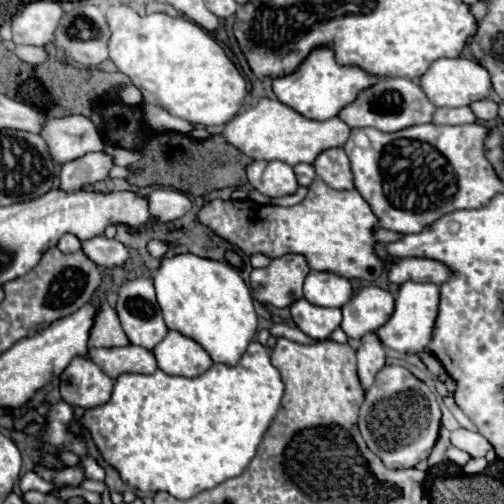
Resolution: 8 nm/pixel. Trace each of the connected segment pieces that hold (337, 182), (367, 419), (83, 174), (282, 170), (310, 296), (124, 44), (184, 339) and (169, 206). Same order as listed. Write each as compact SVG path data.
M342 148L322 152L314 162L318 178L322 178L334 190L354 190L354 174L350 160Z
M384 366L360 408L360 434L386 468L414 468L426 460L438 440L440 406L432 390L402 366Z
M90 152L86 156L80 156L78 160L66 162L62 166L60 188L64 190L84 188L92 182L106 178L112 166L114 166L114 158L106 152Z
M254 160L246 166L246 174L252 188L270 198L290 196L298 190L298 180L292 166L276 160Z
M310 272L304 282L304 298L316 306L342 308L352 298L352 284L332 272Z
M112 6L108 10L108 24L112 30L110 60L118 66L122 74L132 80L132 84L142 92L146 102L156 104L166 112L188 120L190 124L202 124L206 128L222 126L226 124L226 120L232 120L238 114L240 104L248 92L246 80L210 32L206 32L188 18L172 18L168 14L138 16L128 6Z
M168 332L152 352L158 360L158 368L172 376L202 376L202 372L214 364L210 354L196 340L180 332Z
M172 188L154 190L148 196L148 202L150 202L150 214L152 214L152 218L158 218L160 222L178 220L192 206L190 198L184 192L178 192L178 190L172 190Z

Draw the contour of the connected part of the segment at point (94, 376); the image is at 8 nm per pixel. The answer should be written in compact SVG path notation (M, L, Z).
M88 354L74 356L60 376L60 396L70 406L94 408L106 404L112 394L114 380L90 360Z

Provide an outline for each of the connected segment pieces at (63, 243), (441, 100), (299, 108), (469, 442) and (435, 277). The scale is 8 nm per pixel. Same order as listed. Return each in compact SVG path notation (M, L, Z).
M64 234L58 242L60 252L78 252L78 248L80 248L80 240L74 234Z
M440 58L436 60L426 74L420 78L420 86L434 102L436 106L446 106L446 108L458 108L458 106L468 106L474 100L486 100L490 98L492 92L492 80L490 72L478 64L474 58Z
M316 46L292 74L274 78L272 90L282 104L294 108L296 112L300 112L310 120L324 122L336 118L338 112L346 108L346 104L350 104L350 100L354 100L354 96L358 96L362 88L370 88L374 80L380 80L380 76L370 76L370 72L362 72L362 68L358 66L338 64L334 58L334 48Z
M466 428L454 430L454 432L450 434L450 442L452 442L452 446L456 446L456 448L468 452L472 458L480 458L480 456L484 456L484 454L492 448L490 442L488 442L482 434L470 432L470 430L466 430Z
M402 258L388 270L388 280L396 284L412 282L432 282L436 286L450 280L450 268L446 264L438 264L438 260L422 260L422 258Z

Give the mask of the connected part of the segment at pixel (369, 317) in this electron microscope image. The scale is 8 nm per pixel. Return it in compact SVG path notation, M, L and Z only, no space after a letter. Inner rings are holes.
M368 286L362 288L344 308L342 308L342 324L340 328L346 332L348 338L362 338L366 332L374 332L376 328L380 328L392 314L394 310L394 296L382 288L376 286Z

